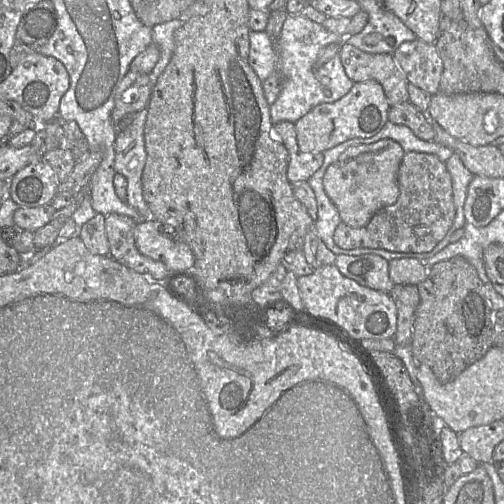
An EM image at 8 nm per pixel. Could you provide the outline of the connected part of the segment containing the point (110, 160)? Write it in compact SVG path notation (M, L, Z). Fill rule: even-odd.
M109 147L105 161L99 164L91 176L89 183L89 197L92 208L104 216L117 213L131 217L136 224L146 220L137 210L130 207L126 201L121 200L115 191L113 168L115 159L114 147Z

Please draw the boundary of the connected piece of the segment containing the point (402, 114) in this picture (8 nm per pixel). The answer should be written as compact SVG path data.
M409 101L390 106L388 120L408 127L421 140L435 140L433 122L426 113L418 110Z

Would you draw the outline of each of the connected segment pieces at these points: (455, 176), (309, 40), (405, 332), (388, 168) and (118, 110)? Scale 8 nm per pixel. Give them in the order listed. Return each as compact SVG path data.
M453 153L445 162L445 164L451 177L452 194L456 213L454 221L448 232L446 233L445 237L432 250L434 251L434 255L444 249L450 243L450 238L456 230L464 228L466 223L464 215L464 203L469 183L474 176L461 162L457 153Z
M300 14L288 15L275 42L265 30L249 32L248 63L257 77L263 82L274 71L280 74L281 90L269 110L273 124L282 121L294 124L315 106L335 102L351 89L354 82L347 77L338 54L320 68L314 66L319 52L330 43L345 43L345 36L332 33Z
M394 285L389 293L397 309L396 346L411 345L413 323L420 297L415 285Z
M382 139L372 144L349 147L328 166L322 180L323 189L337 208L342 223L351 228L362 228L380 209L397 201L397 172L404 154L397 142Z
M128 70L116 90L115 106L111 113L113 122L117 124L137 111L147 108L154 84L149 73Z

